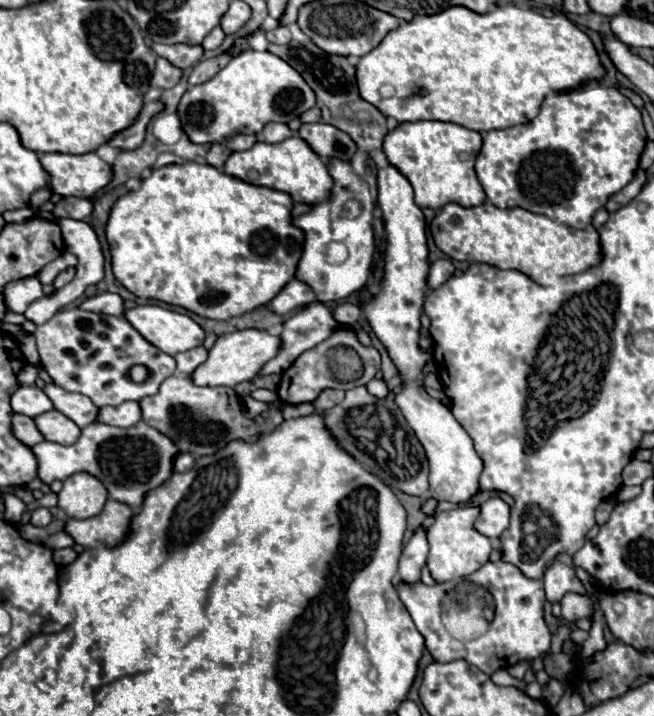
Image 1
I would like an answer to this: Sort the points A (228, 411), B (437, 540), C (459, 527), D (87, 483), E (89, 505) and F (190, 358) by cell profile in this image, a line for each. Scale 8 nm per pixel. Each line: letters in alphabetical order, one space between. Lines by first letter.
A
B C
D E
F

